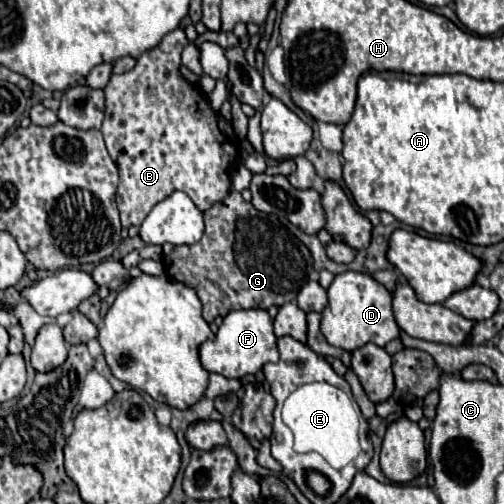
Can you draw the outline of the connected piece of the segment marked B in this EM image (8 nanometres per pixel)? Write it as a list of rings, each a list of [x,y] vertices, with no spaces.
[[[184,28],[172,30],[154,50],[142,54],[132,70],[114,74],[104,86],[106,112],[100,130],[104,134],[104,142],[108,144],[108,152],[120,170],[116,202],[124,228],[140,226],[148,212],[174,190],[186,192],[202,212],[206,212],[212,204],[224,200],[232,190],[230,172],[236,166],[238,150],[234,142],[228,142],[226,138],[226,120],[216,114],[206,94],[180,74],[180,54],[186,44],[188,38]]]

